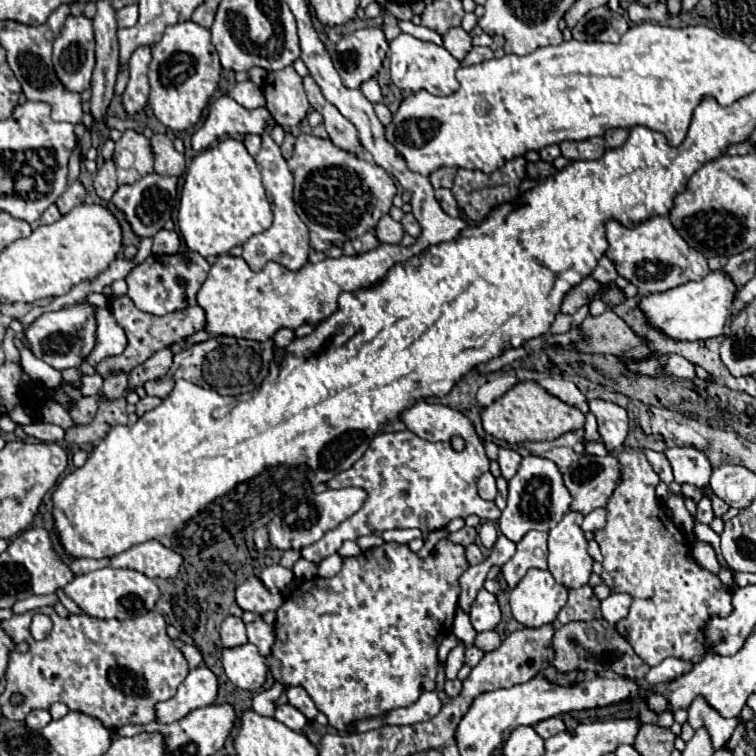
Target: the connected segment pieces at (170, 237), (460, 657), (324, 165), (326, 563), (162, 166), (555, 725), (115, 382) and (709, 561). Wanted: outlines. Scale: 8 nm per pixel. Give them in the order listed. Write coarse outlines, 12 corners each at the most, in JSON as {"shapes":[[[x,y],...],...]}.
{"shapes":[[[176,231],[154,235],[152,251],[156,255],[172,255],[180,247]],[[460,641],[446,659],[446,679],[464,665],[466,645]],[[298,135],[288,167],[314,249],[372,231],[396,185]],[[338,553],[318,565],[320,577],[334,577],[342,569]],[[166,135],[152,137],[154,171],[180,177],[186,169]],[[550,717],[534,725],[542,739],[564,731],[560,717]],[[126,373],[104,379],[100,395],[114,401],[126,393]],[[696,541],[692,557],[702,569],[720,573],[716,553],[708,543]]]}

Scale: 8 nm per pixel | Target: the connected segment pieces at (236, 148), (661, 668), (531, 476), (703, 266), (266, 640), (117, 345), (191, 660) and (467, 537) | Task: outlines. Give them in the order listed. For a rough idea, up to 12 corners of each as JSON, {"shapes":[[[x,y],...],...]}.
{"shapes":[[[224,139],[186,169],[178,227],[222,255],[270,225],[260,169]],[[666,657],[646,681],[668,683],[692,669],[692,661]],[[522,459],[498,527],[518,543],[552,529],[572,495],[556,463]],[[668,217],[608,221],[606,257],[642,297],[710,273]],[[262,619],[248,623],[248,641],[268,657],[272,627]],[[96,309],[97,340],[88,362],[122,353],[127,338],[108,309]],[[174,639],[174,645],[186,657],[190,669],[202,665],[202,655],[196,647]],[[462,527],[448,533],[448,539],[458,545],[470,545],[476,541],[476,529]]]}

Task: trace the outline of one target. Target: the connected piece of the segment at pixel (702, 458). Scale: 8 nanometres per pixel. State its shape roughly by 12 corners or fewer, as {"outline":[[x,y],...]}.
{"outline":[[672,447],[676,483],[698,487],[710,481],[712,467],[696,447]]}

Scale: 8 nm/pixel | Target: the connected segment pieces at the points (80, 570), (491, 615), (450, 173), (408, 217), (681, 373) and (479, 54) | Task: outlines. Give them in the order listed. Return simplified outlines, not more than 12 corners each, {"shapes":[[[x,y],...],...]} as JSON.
{"shapes":[[[76,559],[70,563],[74,575],[84,575],[108,565],[108,559]],[[480,589],[470,605],[476,631],[494,629],[500,621],[496,597]],[[450,167],[434,171],[430,175],[434,189],[454,183],[456,169]],[[407,213],[402,219],[404,229],[419,237],[421,227],[412,215]],[[680,355],[660,357],[666,373],[696,379],[694,365]],[[472,47],[460,63],[476,65],[492,59],[490,47]]]}

